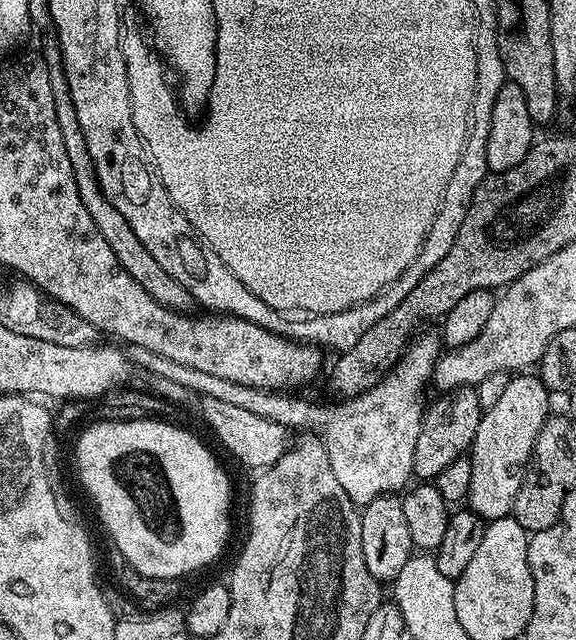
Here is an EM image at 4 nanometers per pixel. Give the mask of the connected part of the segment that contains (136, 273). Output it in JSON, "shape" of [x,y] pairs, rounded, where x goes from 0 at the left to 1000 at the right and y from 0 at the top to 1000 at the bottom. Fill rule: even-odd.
{"shape":[[[82,53],[82,58],[76,59],[71,86],[85,109],[85,134],[92,134],[92,166],[99,172],[99,197],[106,197],[106,216],[113,216],[113,241],[120,241],[120,259],[127,259],[127,280],[134,284],[134,303],[141,303],[141,316],[148,322],[148,328],[155,328],[155,341],[161,341],[168,359],[175,359],[175,372],[182,372],[182,378],[189,378],[189,391],[196,391],[196,397],[203,397],[203,409],[217,422],[217,428],[224,428],[224,434],[231,434],[231,441],[240,441],[252,452],[252,459],[259,459],[259,466],[266,466],[266,472],[280,472],[280,478],[297,481],[302,488],[330,489],[340,480],[335,459],[328,459],[328,453],[321,453],[321,447],[314,447],[314,441],[307,441],[307,434],[300,434],[293,428],[286,428],[286,422],[280,422],[273,403],[266,403],[266,397],[259,397],[259,391],[252,391],[252,384],[245,384],[245,372],[238,372],[238,366],[231,366],[231,353],[224,353],[224,347],[217,347],[214,330],[196,316],[189,316],[189,309],[175,297],[165,261],[155,247],[155,228],[148,228],[144,205],[134,191],[134,172],[127,166],[127,153],[120,147],[120,128],[113,122],[102,64],[95,61],[94,55]]]}

